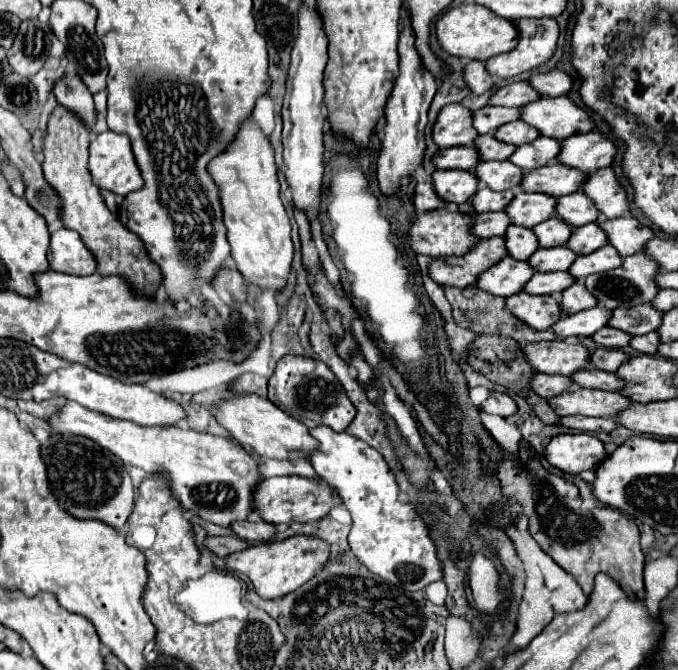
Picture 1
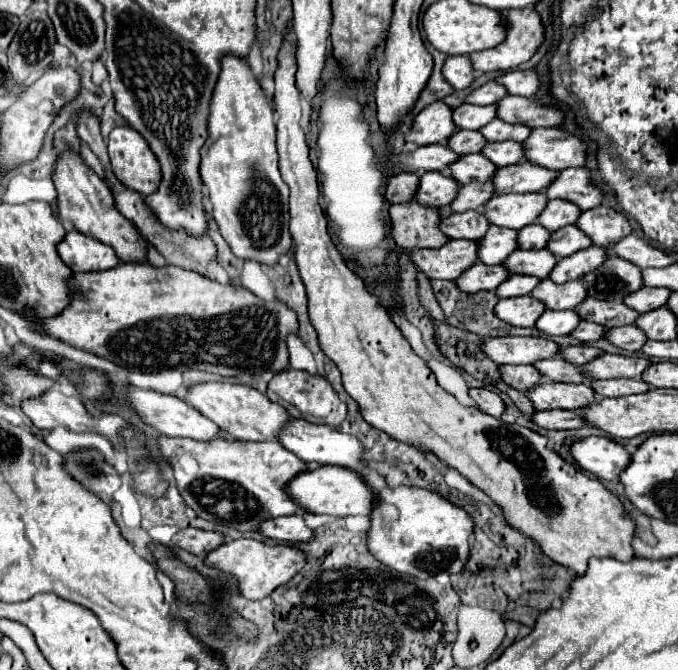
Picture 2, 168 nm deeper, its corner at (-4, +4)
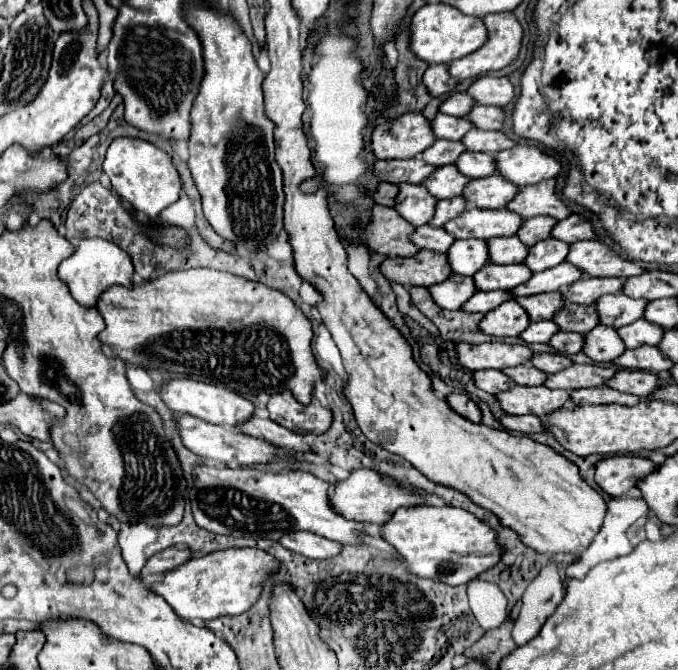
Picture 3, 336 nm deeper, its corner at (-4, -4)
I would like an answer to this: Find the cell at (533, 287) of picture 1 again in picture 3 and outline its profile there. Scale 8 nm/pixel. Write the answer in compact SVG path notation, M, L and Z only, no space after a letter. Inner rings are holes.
M494 290L494 292L476 292L476 296L470 296L462 310L464 312L480 312L480 314L486 314L490 310L494 310L496 306L500 306L504 300L510 300L512 296L504 290Z

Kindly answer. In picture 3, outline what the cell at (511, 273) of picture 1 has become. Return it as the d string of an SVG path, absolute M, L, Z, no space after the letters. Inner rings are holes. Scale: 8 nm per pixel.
M452 274L452 276L448 276L448 280L434 284L434 286L428 286L428 292L440 308L458 310L464 304L464 300L468 300L476 292L476 288L470 278Z

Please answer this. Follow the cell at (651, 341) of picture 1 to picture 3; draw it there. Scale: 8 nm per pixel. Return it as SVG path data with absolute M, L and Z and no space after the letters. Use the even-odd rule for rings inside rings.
M598 324L596 328L592 328L592 332L584 334L582 352L592 362L602 364L602 362L612 362L616 356L620 356L624 352L624 344L614 328Z

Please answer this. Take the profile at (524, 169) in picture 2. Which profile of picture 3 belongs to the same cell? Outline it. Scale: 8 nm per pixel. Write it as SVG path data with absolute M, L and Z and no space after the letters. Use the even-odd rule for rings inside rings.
M492 174L486 178L470 180L466 184L462 196L466 202L474 204L476 208L500 210L508 204L508 200L512 200L512 196L516 196L516 190L518 190L518 186L500 178L498 174Z

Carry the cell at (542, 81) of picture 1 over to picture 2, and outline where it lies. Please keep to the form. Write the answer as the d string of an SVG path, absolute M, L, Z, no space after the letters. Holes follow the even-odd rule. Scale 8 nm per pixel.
M514 70L500 76L496 82L504 84L510 94L518 96L536 96L540 90L540 76L536 70Z

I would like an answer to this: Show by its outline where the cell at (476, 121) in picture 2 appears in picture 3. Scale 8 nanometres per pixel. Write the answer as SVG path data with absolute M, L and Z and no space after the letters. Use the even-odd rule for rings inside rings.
M436 114L434 120L430 120L430 124L432 124L432 134L444 140L460 140L470 128L474 128L470 120L448 114Z

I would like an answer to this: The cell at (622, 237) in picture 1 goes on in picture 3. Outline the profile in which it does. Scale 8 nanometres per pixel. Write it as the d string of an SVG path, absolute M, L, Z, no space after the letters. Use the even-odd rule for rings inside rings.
M570 214L564 220L560 220L558 224L554 224L550 236L556 240L562 240L566 244L572 244L578 240L592 240L594 230L586 218L582 218L578 214Z

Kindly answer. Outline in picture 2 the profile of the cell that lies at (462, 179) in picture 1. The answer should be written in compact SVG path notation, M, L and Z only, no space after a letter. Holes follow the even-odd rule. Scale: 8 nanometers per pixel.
M426 172L420 178L416 202L424 204L424 206L444 208L444 206L452 204L452 200L456 198L456 190L460 190L460 184L456 184L456 180L452 180L450 174L446 174L446 172Z

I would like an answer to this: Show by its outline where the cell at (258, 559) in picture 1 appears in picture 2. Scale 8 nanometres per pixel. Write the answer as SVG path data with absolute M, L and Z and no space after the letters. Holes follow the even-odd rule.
M232 540L222 544L220 548L216 548L214 552L210 552L206 556L206 564L220 568L228 574L234 574L238 578L238 586L242 590L242 594L250 600L260 600L266 598L268 594L272 594L276 588L284 586L286 582L290 582L296 572L300 572L300 568L304 568L306 564L306 552L302 552L296 546L288 546L288 544L264 544L258 540Z

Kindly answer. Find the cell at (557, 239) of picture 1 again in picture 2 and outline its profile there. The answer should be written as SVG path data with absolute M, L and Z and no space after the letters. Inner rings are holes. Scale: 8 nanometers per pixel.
M534 222L518 230L518 248L524 248L524 250L544 248L544 244L548 244L548 236L552 236L552 232L544 232L544 228L540 228L540 224Z

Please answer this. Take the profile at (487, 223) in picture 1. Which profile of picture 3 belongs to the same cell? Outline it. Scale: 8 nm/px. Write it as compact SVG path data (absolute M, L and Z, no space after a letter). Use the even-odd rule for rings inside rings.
M418 226L412 232L412 244L422 250L432 252L446 252L452 246L454 238L444 228L432 228L432 226Z

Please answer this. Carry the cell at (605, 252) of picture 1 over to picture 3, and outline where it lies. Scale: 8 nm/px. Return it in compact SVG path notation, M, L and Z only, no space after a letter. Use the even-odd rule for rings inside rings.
M564 262L564 264L558 264L556 268L534 274L528 280L528 284L520 284L520 288L512 288L508 292L512 292L512 298L534 296L534 294L542 294L542 292L556 292L556 290L568 288L572 282L576 282L580 278L582 278L582 272L578 268L572 268L572 264Z

